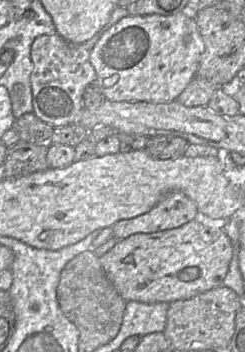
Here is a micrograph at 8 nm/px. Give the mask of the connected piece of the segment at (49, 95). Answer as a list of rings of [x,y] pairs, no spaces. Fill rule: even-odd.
[[[57,33],[42,35],[32,43],[31,60],[32,113],[54,128],[78,124],[83,109],[84,90],[96,79],[95,70],[90,63],[90,51],[81,44],[66,41]]]

